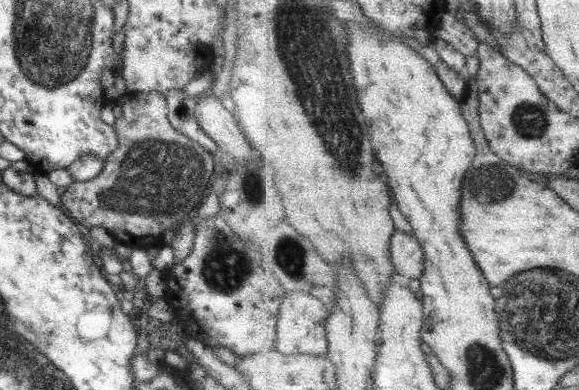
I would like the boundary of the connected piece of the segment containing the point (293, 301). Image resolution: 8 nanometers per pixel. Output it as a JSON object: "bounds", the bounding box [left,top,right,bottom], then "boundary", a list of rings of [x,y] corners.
{"bounds":[275,292,330,356],"boundary":[[[288,292],[279,310],[279,331],[275,350],[288,355],[327,356],[329,354],[327,323],[330,314],[330,308],[319,297],[307,292]]]}

